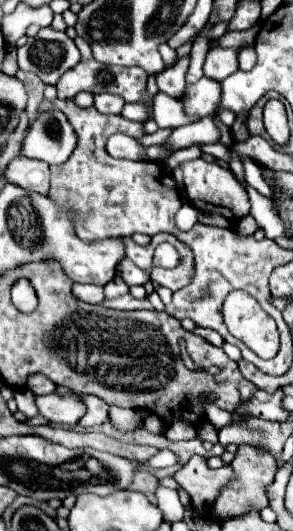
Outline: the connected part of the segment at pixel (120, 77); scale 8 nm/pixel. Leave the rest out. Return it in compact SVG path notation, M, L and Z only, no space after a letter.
M79 36L75 38L75 44L81 52L81 62L71 68L69 72L65 72L65 76L61 76L61 80L57 82L57 96L61 100L65 98L73 98L75 94L79 94L81 90L87 92L111 92L111 94L119 94L121 98L125 98L125 102L139 102L145 96L145 82L147 82L147 74L143 68L125 68L125 66L105 66L105 64L97 64L97 60L93 60L91 48L85 40L81 40Z

